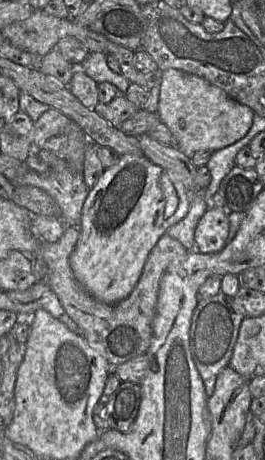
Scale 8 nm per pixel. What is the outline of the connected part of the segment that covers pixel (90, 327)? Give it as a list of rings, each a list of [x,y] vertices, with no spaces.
[[[66,226],[63,235],[57,242],[47,243],[38,240],[37,254],[41,254],[47,265],[46,284],[57,295],[67,315],[77,324],[80,333],[87,339],[88,343],[106,358],[111,367],[114,367],[136,356],[145,354],[149,349],[152,340],[152,323],[156,313],[161,278],[174,259],[182,258],[189,251],[180,241],[168,234],[164,234],[151,250],[141,277],[129,296],[118,303],[106,304],[94,298],[81,286],[70,267],[70,256],[75,249],[79,234],[79,227]]]

